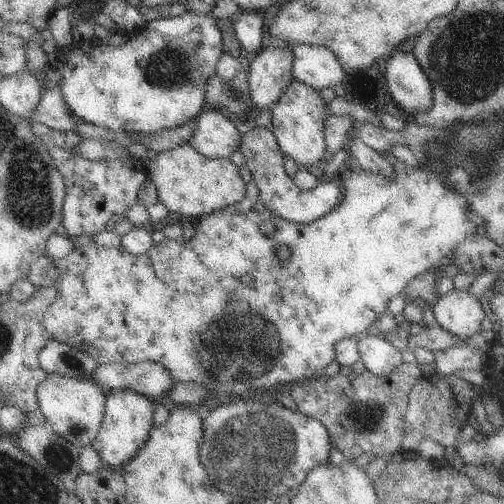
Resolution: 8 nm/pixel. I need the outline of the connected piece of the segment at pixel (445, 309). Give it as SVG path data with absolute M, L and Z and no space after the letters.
M460 289L440 296L433 313L443 330L464 340L481 332L480 326L486 316L478 297Z

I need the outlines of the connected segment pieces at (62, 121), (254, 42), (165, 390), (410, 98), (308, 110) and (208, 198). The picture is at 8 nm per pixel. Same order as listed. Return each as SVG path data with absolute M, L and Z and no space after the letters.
M61 84L44 90L40 104L30 120L45 124L48 128L58 130L62 134L68 130L75 130L79 124L79 120L64 102Z
M243 11L235 17L233 24L236 38L246 52L259 52L262 44L262 25L264 12Z
M152 359L138 363L99 364L92 379L97 381L106 393L115 389L133 389L150 399L165 402L175 388L171 373Z
M397 48L391 55L386 57L386 61L386 82L396 106L401 111L409 114L408 118L410 116L414 118L417 114L429 111L434 102L433 88L414 53L412 51L400 52L400 49Z
M293 78L280 98L271 107L271 112L271 131L274 133L283 154L293 158L299 168L307 168L308 165L322 165L327 159L324 124L329 116L329 110L320 97L319 89L312 88L309 84Z
M190 143L169 151L162 151L150 160L146 158L147 176L157 188L158 200L170 212L201 219L225 206L237 203L245 193L245 183L239 168L230 159L207 159Z

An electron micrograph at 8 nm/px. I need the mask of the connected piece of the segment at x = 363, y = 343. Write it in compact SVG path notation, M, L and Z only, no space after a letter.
M360 336L357 350L366 369L378 377L389 376L403 363L401 352L380 336Z

